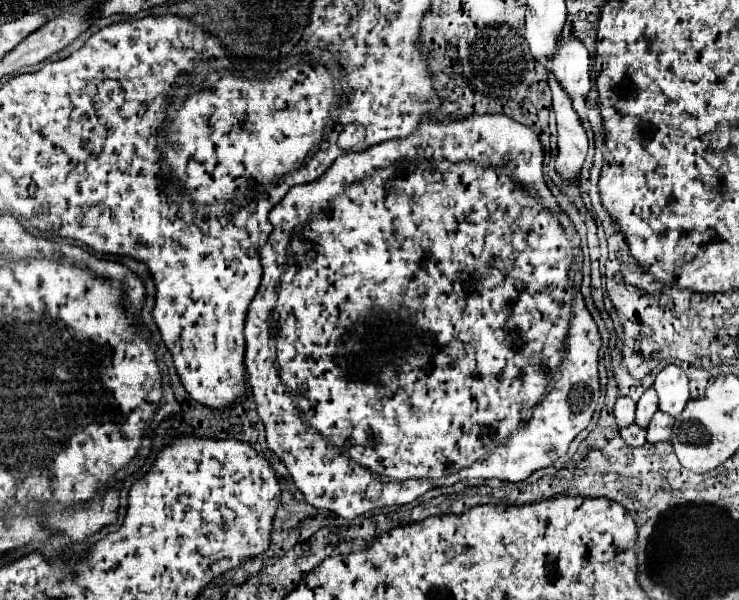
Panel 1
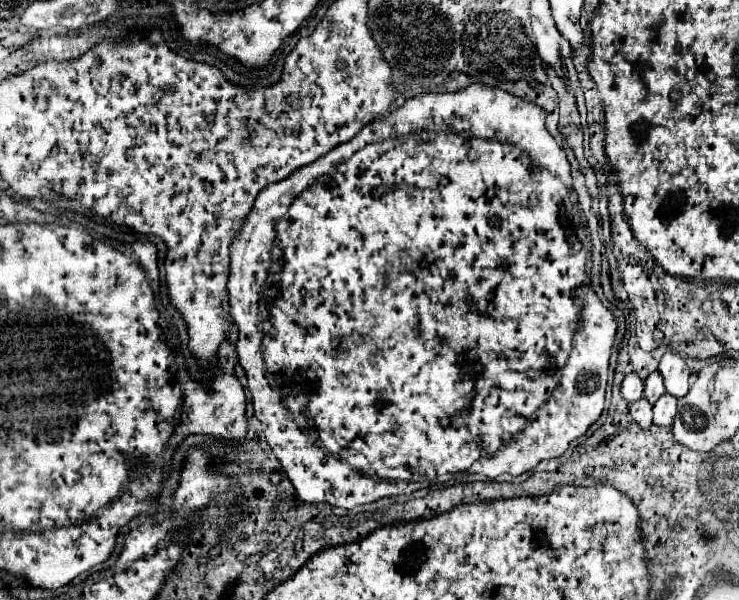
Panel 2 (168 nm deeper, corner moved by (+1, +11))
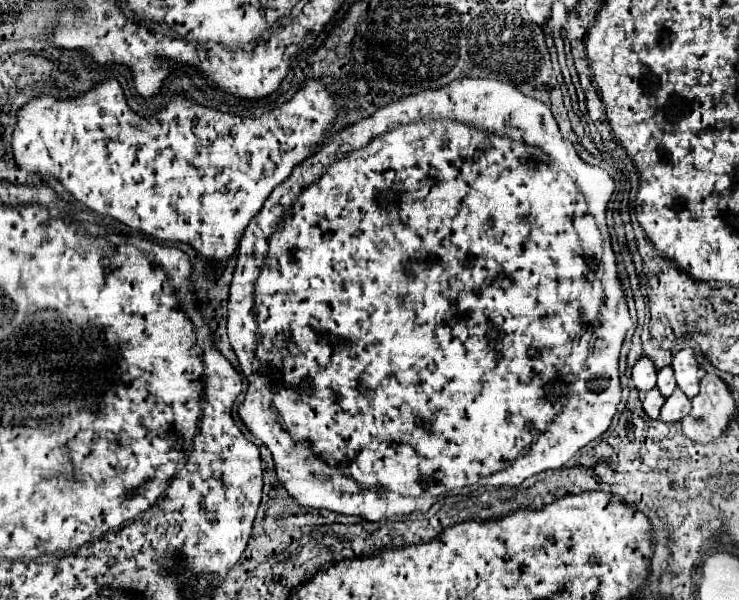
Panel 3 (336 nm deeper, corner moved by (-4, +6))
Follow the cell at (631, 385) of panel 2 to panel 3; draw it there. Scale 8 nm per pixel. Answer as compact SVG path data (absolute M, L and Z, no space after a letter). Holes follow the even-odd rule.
M640 357L632 369L634 385L640 393L646 393L656 387L656 367L650 357Z

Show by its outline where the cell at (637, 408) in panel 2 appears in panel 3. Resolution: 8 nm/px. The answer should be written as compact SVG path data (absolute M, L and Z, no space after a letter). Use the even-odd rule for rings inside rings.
M654 387L652 391L648 391L648 393L642 393L640 395L640 399L642 399L642 407L644 407L644 411L652 417L652 419L656 419L658 415L660 415L660 409L662 409L662 405L664 405L664 395Z

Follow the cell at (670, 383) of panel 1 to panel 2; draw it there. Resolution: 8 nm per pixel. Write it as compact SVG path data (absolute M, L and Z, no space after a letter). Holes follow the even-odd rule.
M667 352L661 362L659 362L659 374L665 380L665 390L667 394L681 398L689 392L689 380L691 380L691 370L687 368L685 360L675 354L675 352Z

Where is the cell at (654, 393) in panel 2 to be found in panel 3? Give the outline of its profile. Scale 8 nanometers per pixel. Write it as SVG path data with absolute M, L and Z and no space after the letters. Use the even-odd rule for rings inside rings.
M666 365L666 367L662 367L662 369L658 371L658 389L662 391L662 395L664 395L664 397L670 397L670 395L672 395L672 391L676 389L674 371L672 371L672 367L670 367L670 365Z

